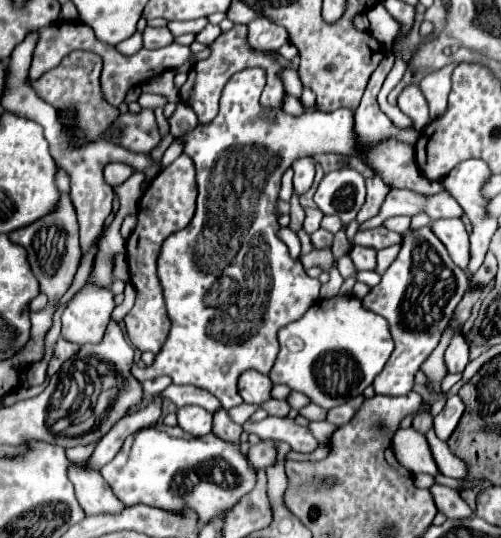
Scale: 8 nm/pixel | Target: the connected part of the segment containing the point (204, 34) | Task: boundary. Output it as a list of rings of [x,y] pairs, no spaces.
[[[208,24],[200,34],[198,34],[198,42],[202,42],[202,44],[210,44],[214,38],[218,38],[220,36],[220,28],[218,26],[212,26],[212,24]]]

